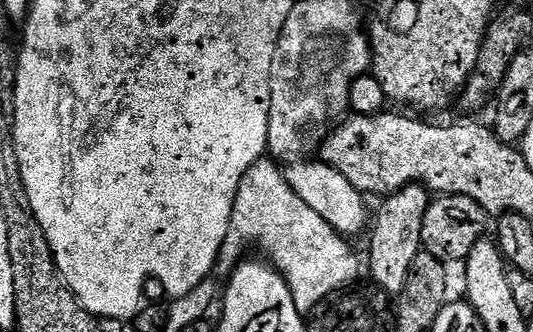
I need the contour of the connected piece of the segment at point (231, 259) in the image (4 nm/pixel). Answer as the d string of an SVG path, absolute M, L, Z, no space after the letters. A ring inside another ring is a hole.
M263 156L240 180L238 195L232 208L232 220L228 236L218 253L219 271L233 271L243 261L249 246L259 246L292 292L296 308L304 316L320 304L328 295L349 287L358 274L358 258L347 239L324 220L288 184L283 167L277 161ZM270 257L270 258L269 258ZM354 278L354 279L353 279Z

